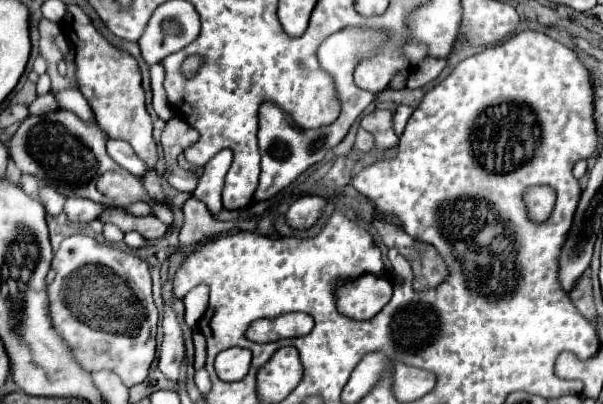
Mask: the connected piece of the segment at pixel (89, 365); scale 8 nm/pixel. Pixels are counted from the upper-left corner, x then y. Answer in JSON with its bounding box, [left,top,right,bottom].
[48,233,158,387]

